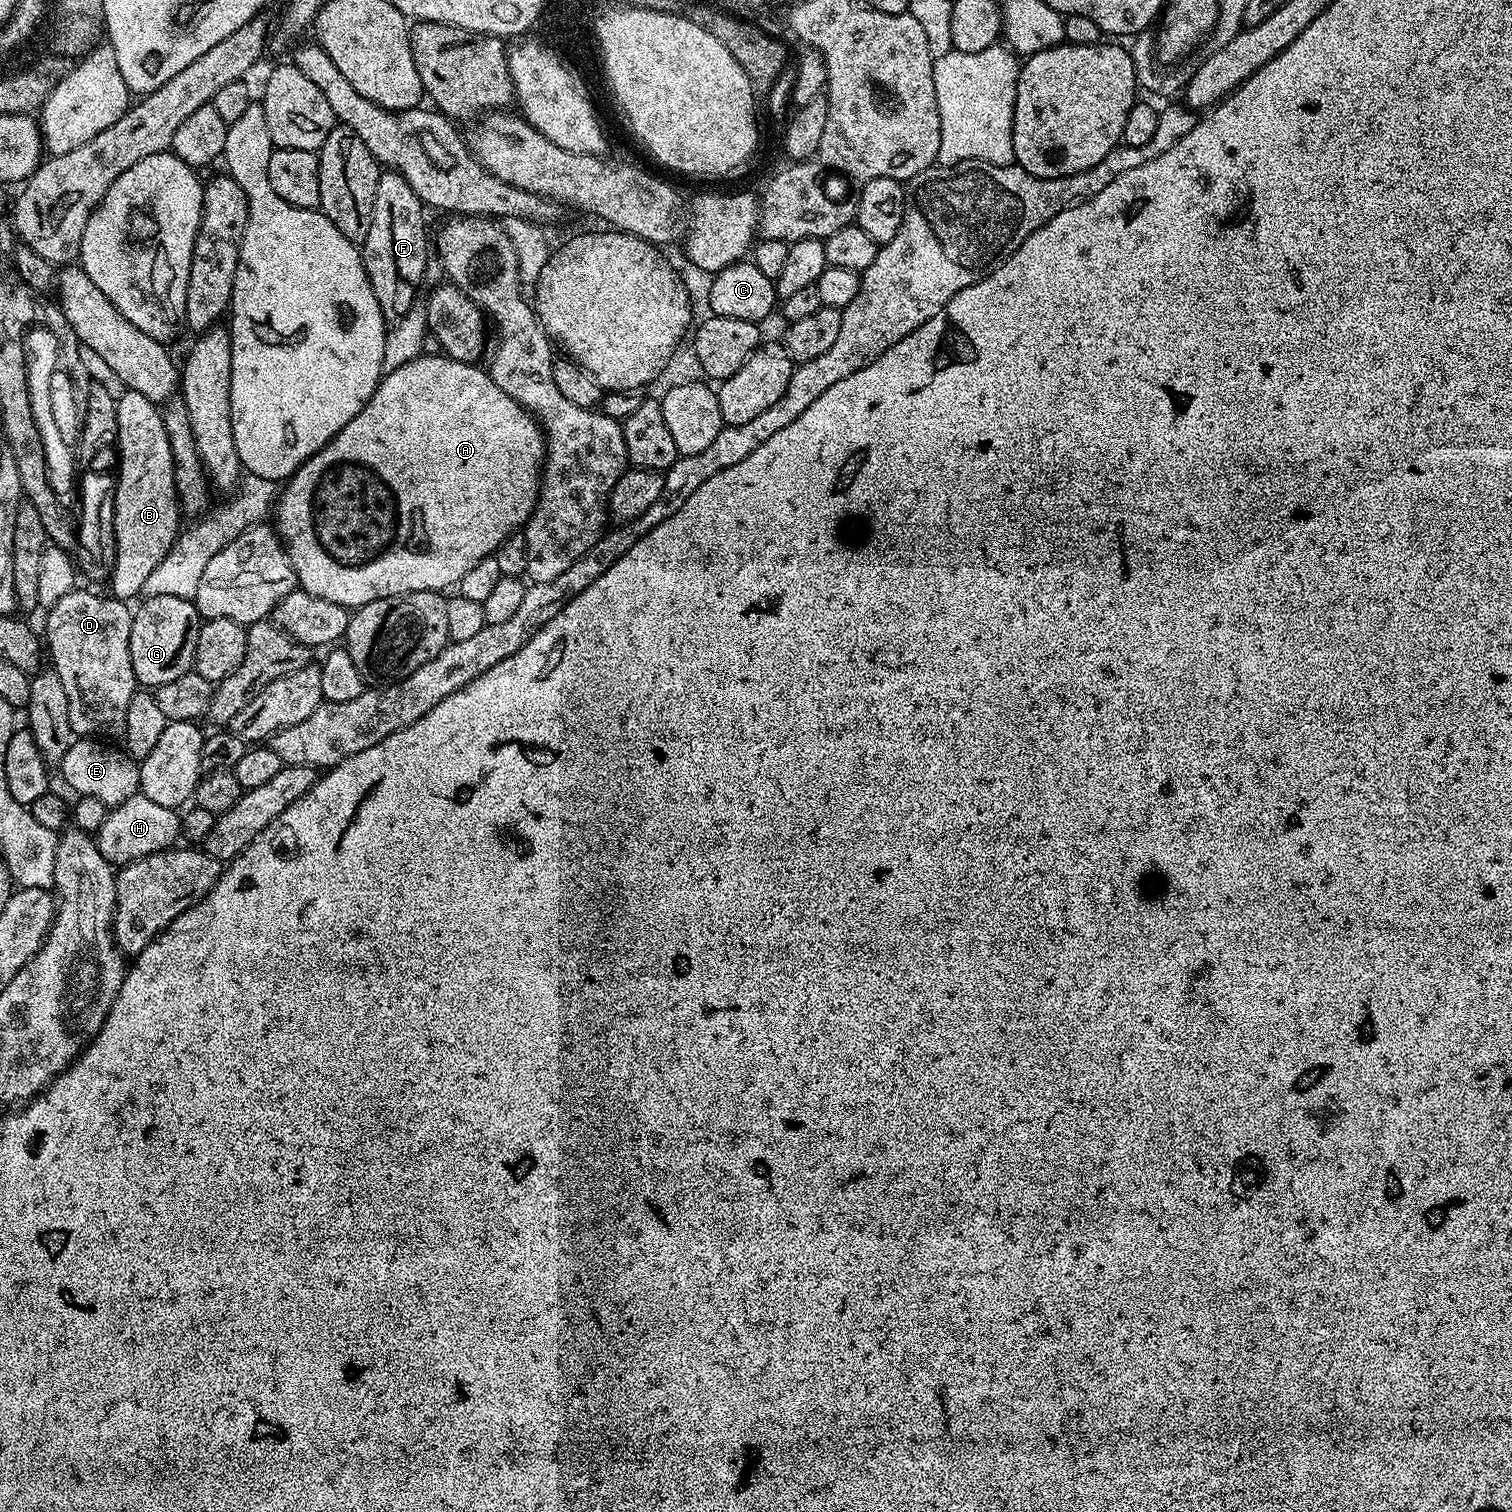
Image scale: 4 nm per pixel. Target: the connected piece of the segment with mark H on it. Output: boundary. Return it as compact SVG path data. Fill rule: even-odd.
M137 794L126 798L109 811L106 822L102 822L95 838L98 850L102 850L102 858L106 858L114 866L123 866L143 856L173 847L180 835L180 816L177 809L158 806L158 802L150 802L150 798Z

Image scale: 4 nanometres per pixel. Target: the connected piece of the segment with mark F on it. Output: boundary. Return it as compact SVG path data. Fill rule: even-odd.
M391 170L381 171L378 190L374 190L374 214L362 245L362 255L368 281L385 321L399 320L417 303L416 291L428 268L428 252L430 256L430 232L428 236L424 212L425 204L414 190L410 190L406 178Z

